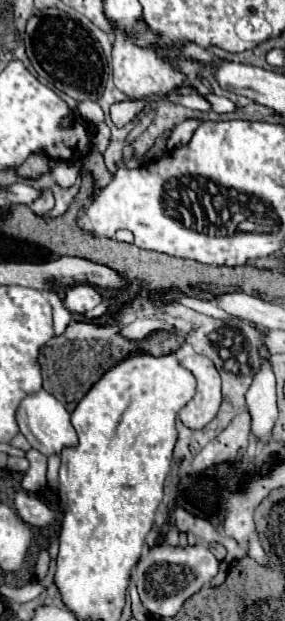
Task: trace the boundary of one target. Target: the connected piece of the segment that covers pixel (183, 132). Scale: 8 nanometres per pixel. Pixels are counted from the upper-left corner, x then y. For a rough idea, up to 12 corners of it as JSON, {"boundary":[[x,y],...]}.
{"boundary":[[183,119],[171,129],[167,149],[185,145],[201,119]]}

